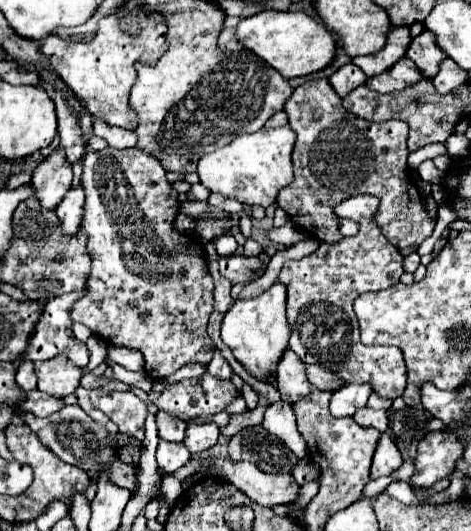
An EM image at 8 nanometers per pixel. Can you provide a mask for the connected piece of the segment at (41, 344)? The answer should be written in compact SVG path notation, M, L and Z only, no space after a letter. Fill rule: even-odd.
M71 292L71 294L63 294L63 296L55 296L47 302L45 306L45 312L35 328L35 334L31 336L31 346L25 350L25 358L27 360L49 360L49 358L55 358L59 354L67 356L73 364L77 364L79 368L85 368L87 362L89 362L89 350L83 342L75 340L75 336L71 334L71 318L69 318L69 308L71 304L81 298L83 292Z

